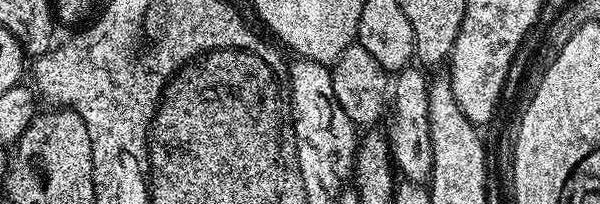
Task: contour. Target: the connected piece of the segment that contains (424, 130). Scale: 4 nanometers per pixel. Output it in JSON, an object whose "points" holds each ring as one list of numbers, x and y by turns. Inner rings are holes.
{"points":[[410,65,396,72,391,83,391,115,393,111,393,133,389,135,391,159,396,170,401,171,410,183,428,184,433,178,435,153,431,145,431,121,429,120,429,79,424,70]]}

